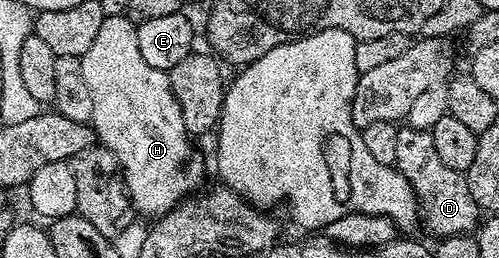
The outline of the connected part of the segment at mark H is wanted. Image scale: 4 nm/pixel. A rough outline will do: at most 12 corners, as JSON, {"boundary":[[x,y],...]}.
{"boundary":[[104,16],[79,65],[132,209],[158,218],[203,160],[136,25]]}

